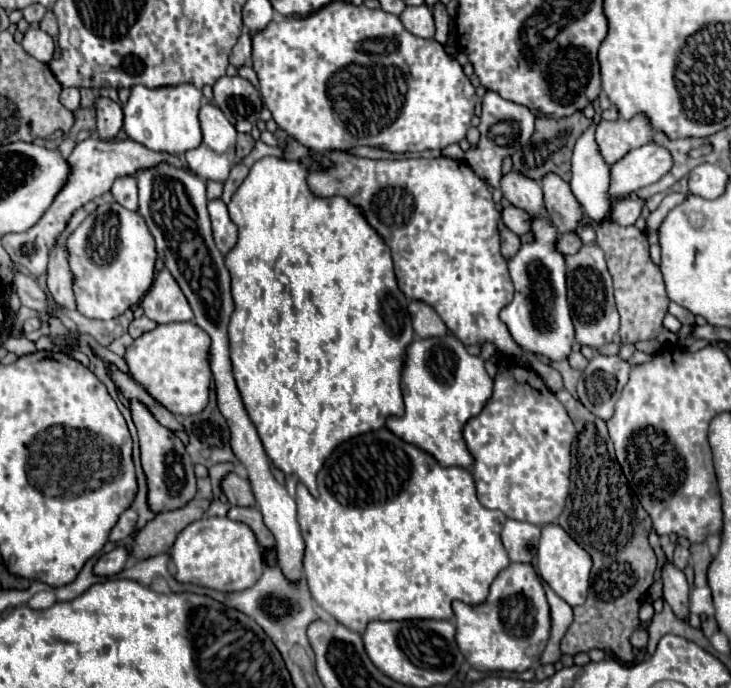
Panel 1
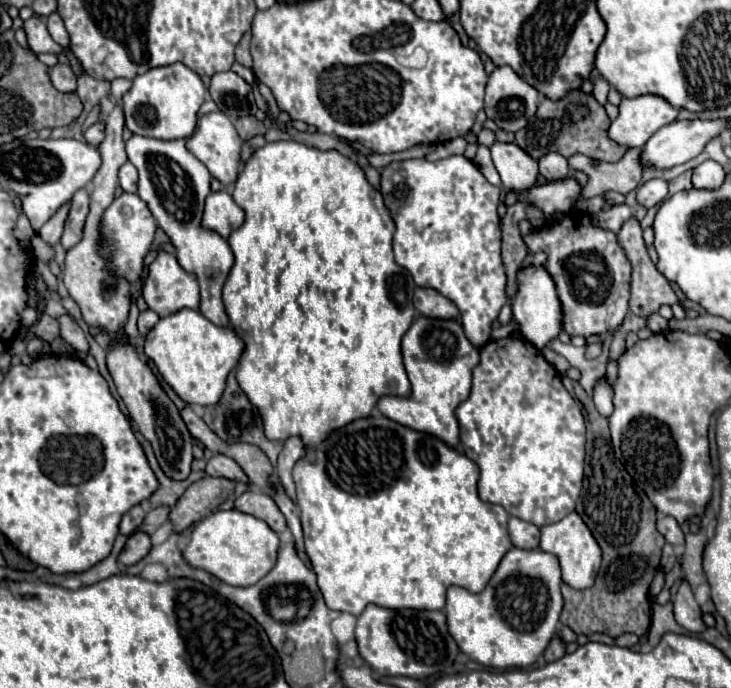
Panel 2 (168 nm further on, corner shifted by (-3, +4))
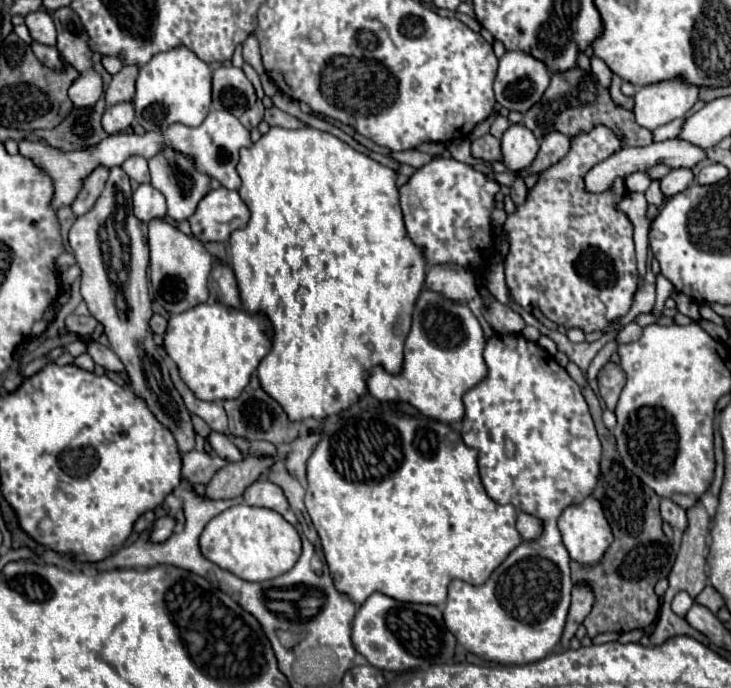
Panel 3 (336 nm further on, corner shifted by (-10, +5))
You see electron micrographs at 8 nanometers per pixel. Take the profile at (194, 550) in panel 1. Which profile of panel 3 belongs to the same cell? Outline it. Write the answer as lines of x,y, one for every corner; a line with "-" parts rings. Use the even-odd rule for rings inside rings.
233,505
213,517
201,533
201,551
219,567
245,581
267,581
287,573
301,555
301,535
277,511
251,505

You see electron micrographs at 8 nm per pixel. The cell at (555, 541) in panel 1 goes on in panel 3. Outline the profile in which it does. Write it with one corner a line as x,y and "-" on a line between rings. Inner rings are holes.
589,495
579,505
565,507
557,519
557,525
559,525
559,531
563,535
563,545
567,547
571,559
579,561
579,563
597,563
613,541
613,533
611,533
611,527
607,523
603,505
593,495

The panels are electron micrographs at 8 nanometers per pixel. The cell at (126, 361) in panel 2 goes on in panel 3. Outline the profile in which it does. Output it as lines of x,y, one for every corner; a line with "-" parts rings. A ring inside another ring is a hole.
113,167
97,203
73,223
69,231
69,245
73,247
75,259
83,269
81,295
91,315
103,323
111,349
127,367
131,389
147,403
159,423
173,433
179,451
187,453
195,449
195,431
189,411
171,379
167,379
169,371
163,367
163,357
153,343
153,331
149,327
153,309
147,287
147,223
135,217
131,195
133,191
127,173
121,167

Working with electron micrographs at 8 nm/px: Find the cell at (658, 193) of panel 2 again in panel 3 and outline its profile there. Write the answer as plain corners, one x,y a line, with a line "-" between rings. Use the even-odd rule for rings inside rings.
687,167
671,169
671,173
661,179
661,191
663,191
667,197
673,197
675,193
685,191
685,189
693,183
693,179
695,179
695,175
693,175
693,171
687,169

